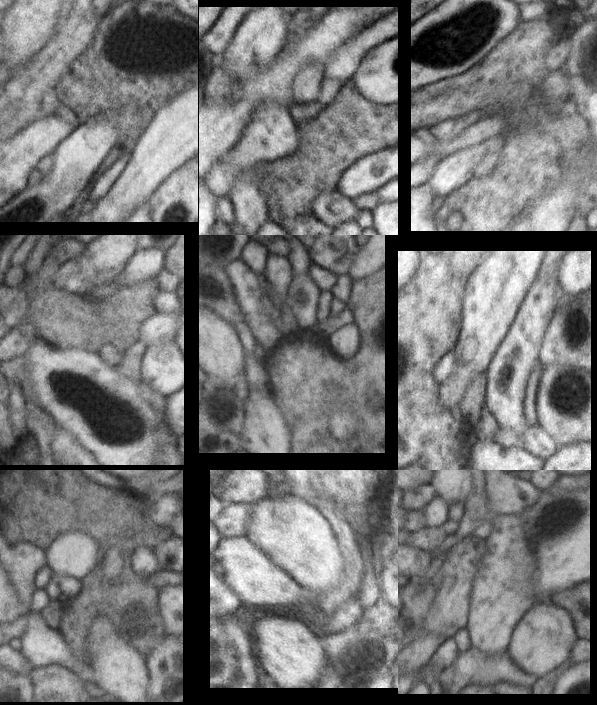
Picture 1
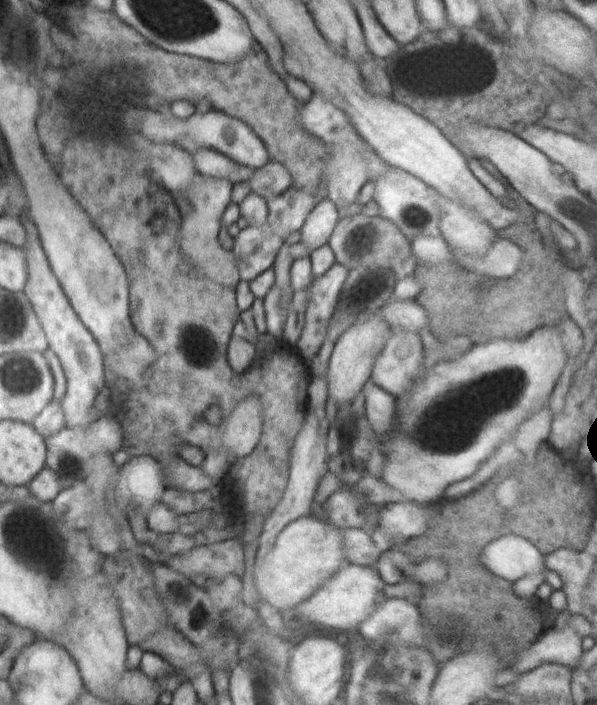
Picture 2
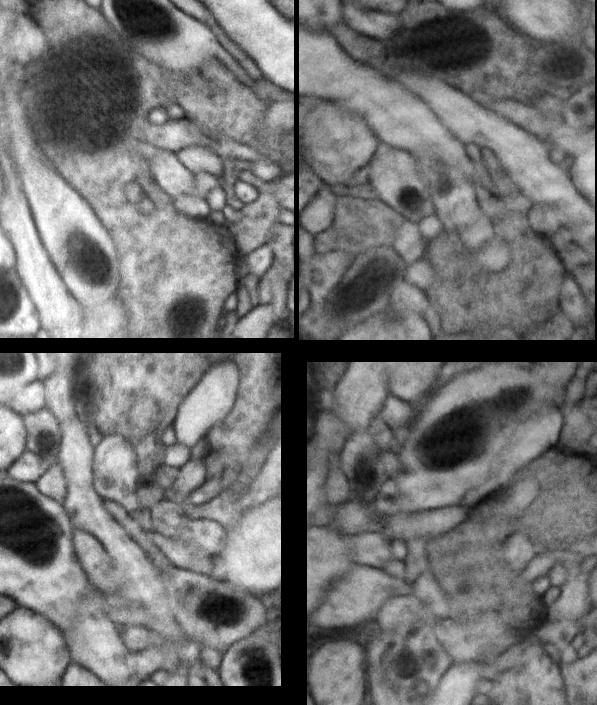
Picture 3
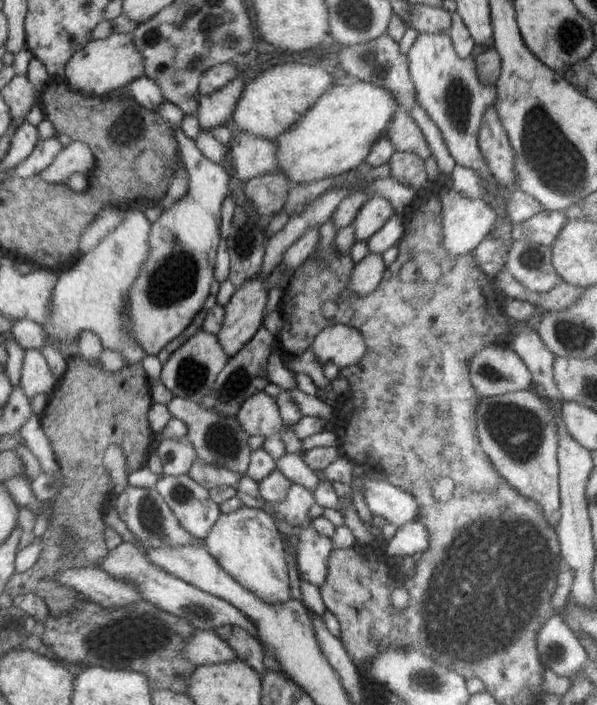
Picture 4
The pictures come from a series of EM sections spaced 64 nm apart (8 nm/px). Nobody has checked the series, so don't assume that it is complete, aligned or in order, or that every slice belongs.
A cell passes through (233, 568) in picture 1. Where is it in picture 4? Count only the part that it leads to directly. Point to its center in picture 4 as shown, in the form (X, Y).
(277, 98)

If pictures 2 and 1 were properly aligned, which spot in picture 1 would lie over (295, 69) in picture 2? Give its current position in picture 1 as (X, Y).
(308, 94)

